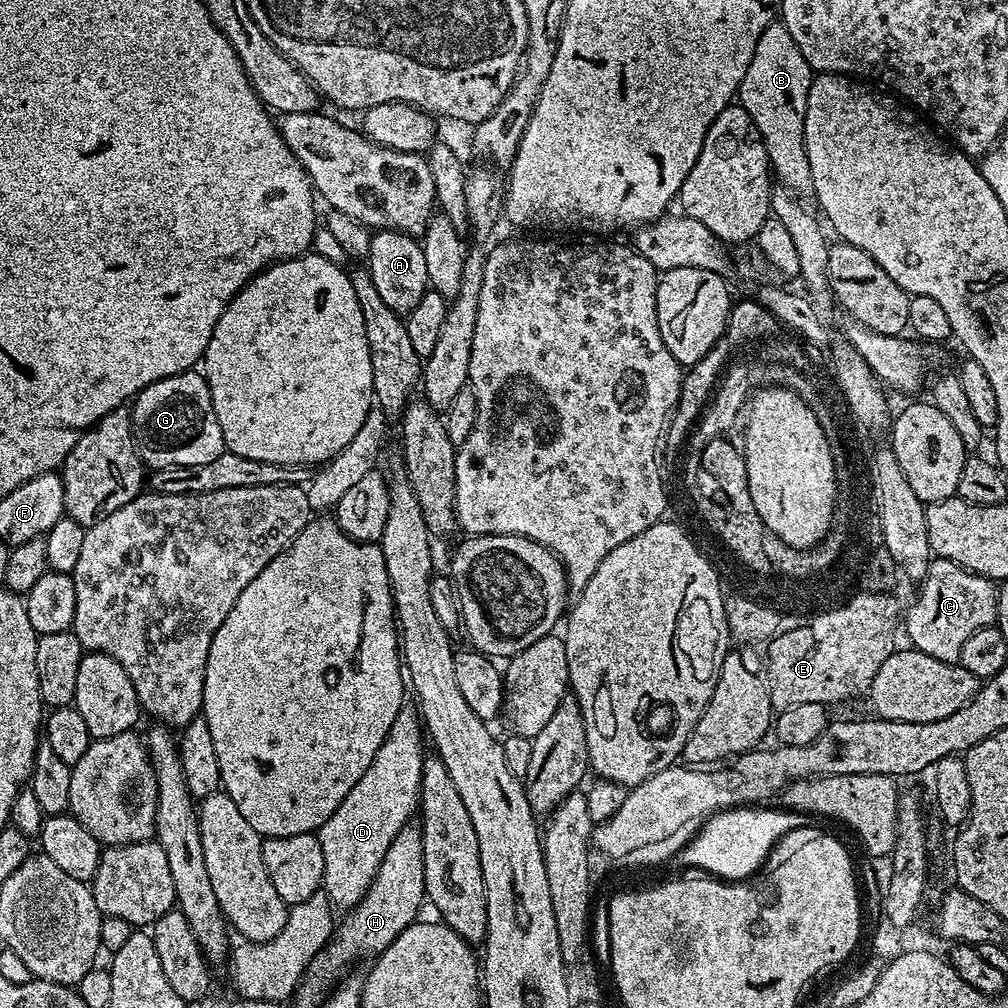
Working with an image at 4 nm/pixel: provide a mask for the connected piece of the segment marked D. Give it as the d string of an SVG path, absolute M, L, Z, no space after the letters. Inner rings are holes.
M411 707L398 710L398 718L394 718L386 742L378 746L370 770L362 774L358 786L346 794L342 806L318 829L324 863L322 888L337 909L352 908L366 894L382 858L386 858L386 850L390 850L390 842L394 842L398 830L413 819L412 811L417 811L426 757L426 728L419 711Z

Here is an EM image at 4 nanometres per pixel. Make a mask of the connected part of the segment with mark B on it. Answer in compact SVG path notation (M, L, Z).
M774 22L762 30L762 38L758 38L758 46L754 46L754 58L750 58L750 66L746 66L746 74L740 83L738 104L753 119L754 126L760 131L768 162L779 183L791 192L806 194L812 192L812 175L810 174L810 158L804 141L804 119L806 118L806 102L810 94L810 86L814 79L814 69L802 58L802 50L790 38L790 30L786 30L783 22Z

